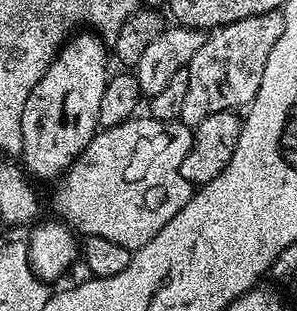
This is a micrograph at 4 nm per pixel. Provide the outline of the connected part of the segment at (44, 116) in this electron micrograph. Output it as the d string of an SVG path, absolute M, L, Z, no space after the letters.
M78 33L67 39L26 103L20 159L35 180L65 176L100 130L100 105L112 74L112 55L102 42L98 33Z

